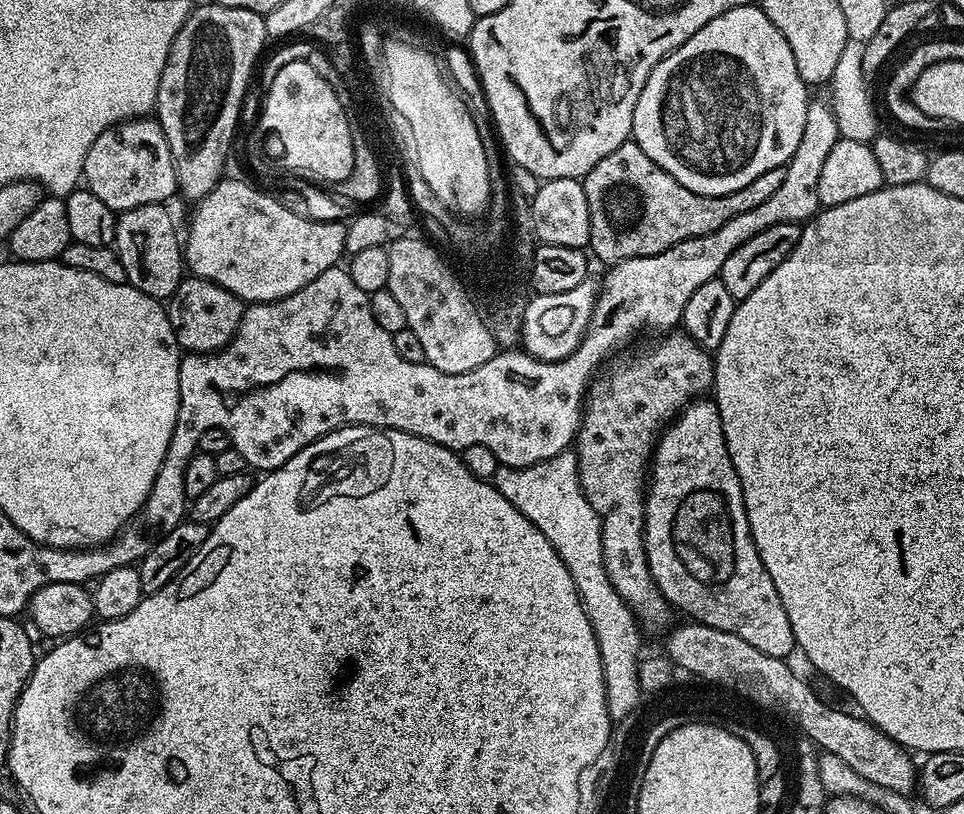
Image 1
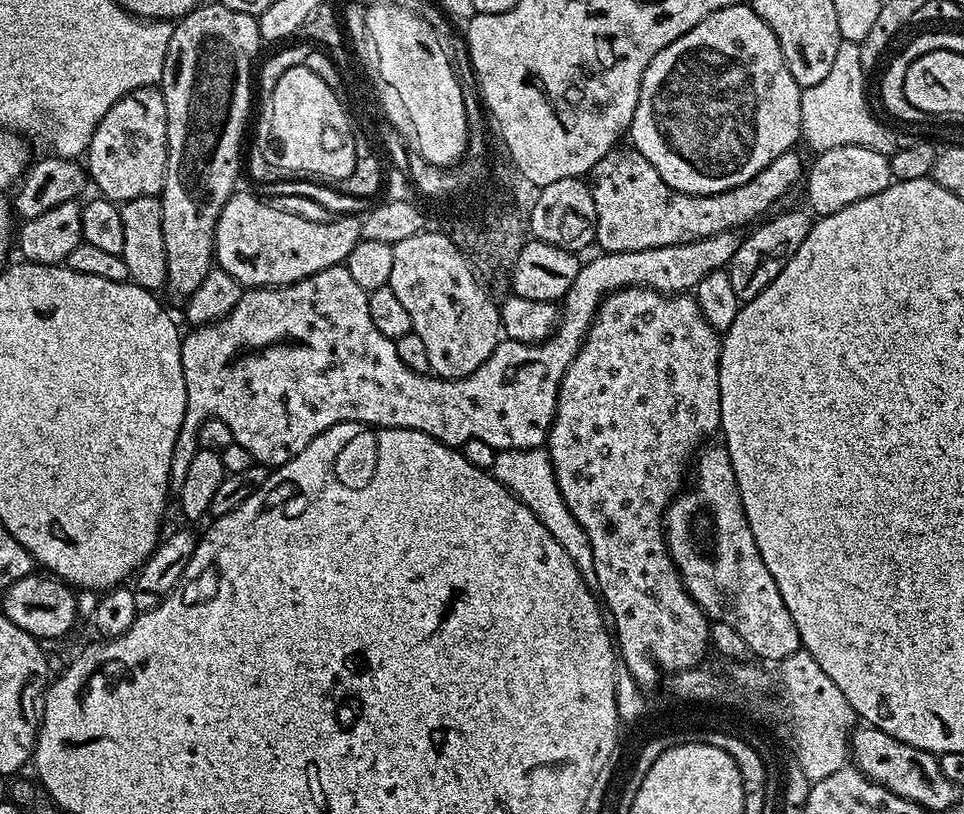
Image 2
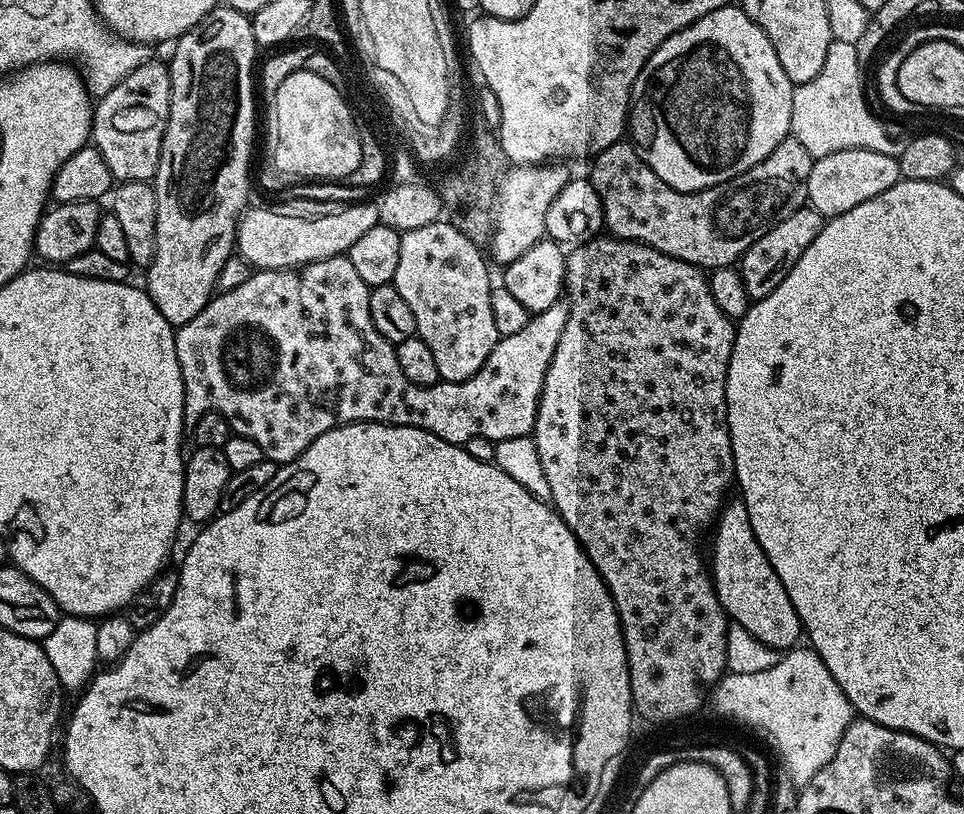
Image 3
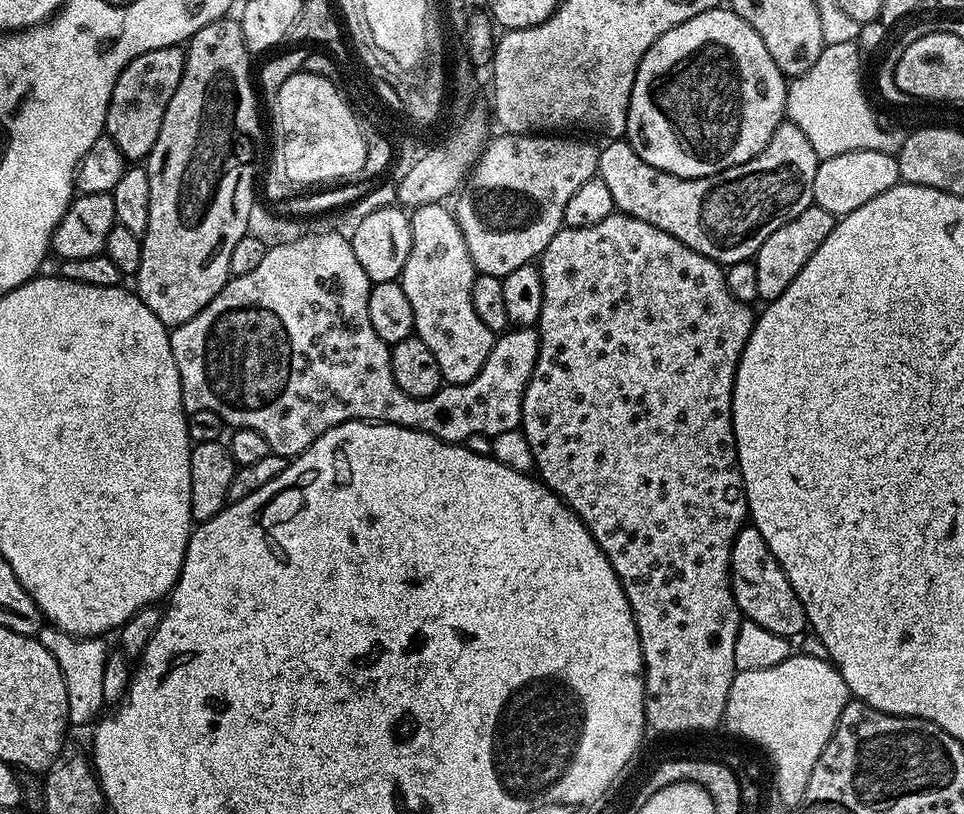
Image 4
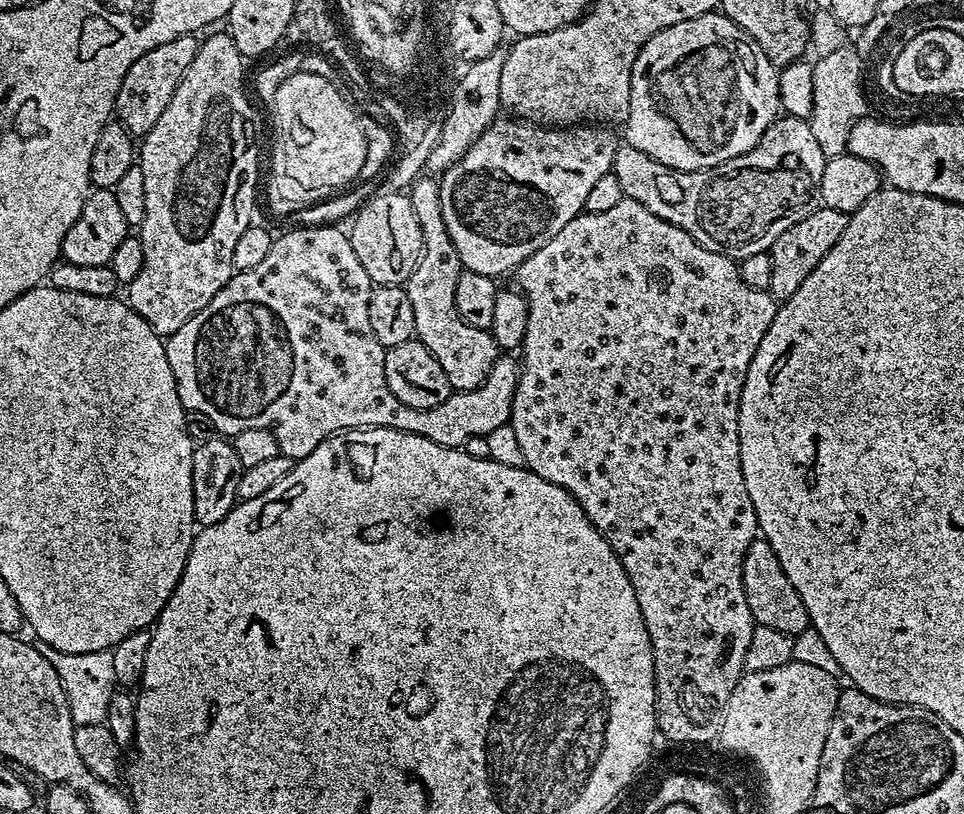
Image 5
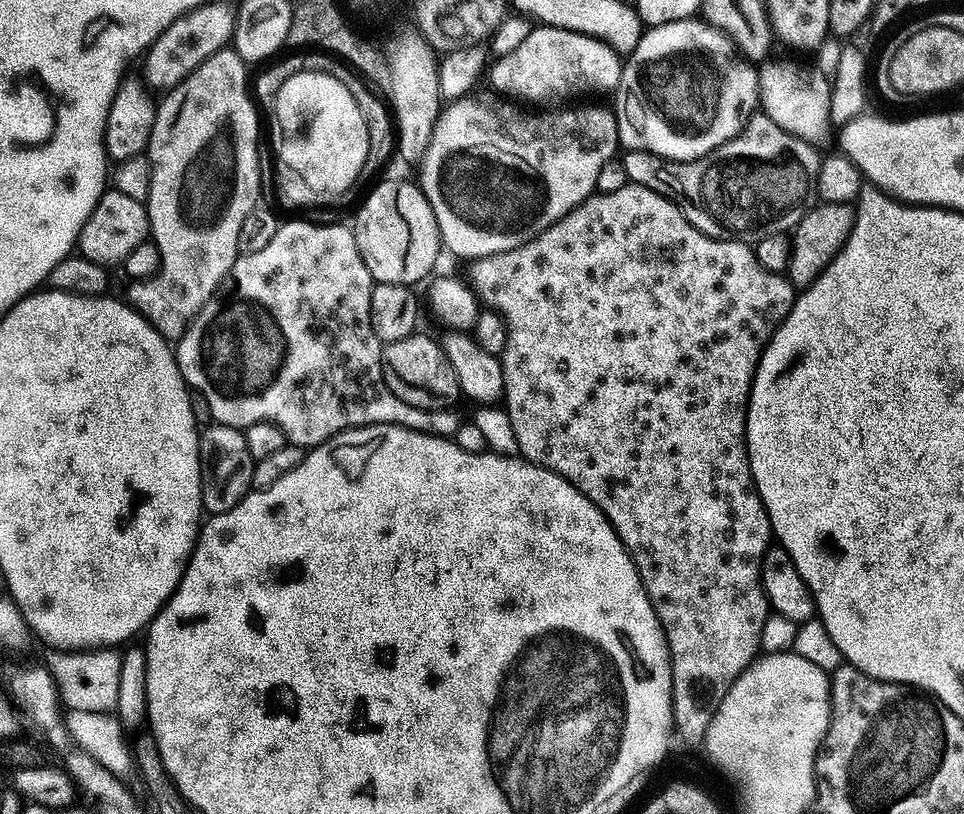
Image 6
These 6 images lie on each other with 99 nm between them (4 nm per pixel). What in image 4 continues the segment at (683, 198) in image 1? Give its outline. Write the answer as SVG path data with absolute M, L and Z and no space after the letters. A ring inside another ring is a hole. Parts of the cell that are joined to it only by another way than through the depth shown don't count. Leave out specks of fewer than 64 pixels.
M612 138L607 142L608 145L603 145L600 148L600 161L596 170L602 178L602 182L606 182L606 186L610 189L610 198L614 198L615 211L624 212L634 218L642 218L642 222L650 222L650 226L658 226L658 230L666 230L666 234L678 238L678 242L690 246L690 250L710 258L721 266L752 260L758 246L762 246L762 242L766 242L766 238L770 238L770 234L774 234L774 230L778 230L778 226L786 226L786 222L790 222L790 218L798 218L798 214L802 214L802 210L806 210L813 204L815 176L804 176L798 170L798 164L784 162L784 164L776 164L774 168L756 170L758 174L750 174L748 178L742 178L734 184L728 184L726 188L716 190L716 192L720 192L720 196L726 196L726 198L722 198L722 202L716 208L716 216L714 216L714 212L712 214L708 212L712 208L712 176L690 178L689 180L678 178L674 174L650 166L650 162L642 162L642 158L638 158L636 151L628 145L627 139ZM680 192L686 192L686 204L682 204L682 206L686 206L686 220L698 220L698 218L704 220L704 224L710 230L710 238L712 238L710 242L708 240L706 242L692 242L692 240L698 240L696 238L698 224L694 224L694 222L692 224L678 224L678 204L680 204L678 194Z

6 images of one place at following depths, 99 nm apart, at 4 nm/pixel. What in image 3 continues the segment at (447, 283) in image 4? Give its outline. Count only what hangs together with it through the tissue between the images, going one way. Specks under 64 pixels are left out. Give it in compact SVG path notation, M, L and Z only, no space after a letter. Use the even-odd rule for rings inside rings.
M444 218L400 233L398 270L394 270L392 283L410 305L416 319L416 335L430 346L441 381L449 384L473 376L490 358L490 350L501 337L490 311L494 284L488 281L489 261L486 256L484 261L478 245L471 235Z

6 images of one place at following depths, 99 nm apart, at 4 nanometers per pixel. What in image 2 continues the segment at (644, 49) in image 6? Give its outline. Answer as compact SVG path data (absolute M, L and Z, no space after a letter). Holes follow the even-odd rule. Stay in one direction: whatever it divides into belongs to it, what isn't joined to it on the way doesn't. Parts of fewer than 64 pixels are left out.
M738 2L734 6L726 6L722 10L710 14L705 20L698 22L698 26L694 26L686 34L682 34L682 38L670 42L670 46L658 50L658 54L654 54L654 58L650 62L650 66L646 66L646 74L642 78L638 106L634 110L630 129L630 137L632 136L630 144L636 151L644 155L646 162L650 162L650 166L654 166L654 170L658 170L658 174L662 174L662 182L666 182L674 190L691 196L709 196L725 192L754 178L762 169L770 166L770 162L774 162L774 158L789 151L795 145L792 144L795 140L801 139L801 91L798 82L794 82L794 78L786 66L786 58L782 58L782 46L778 46L778 38L774 38L774 30L770 30L770 26L766 26L766 22L762 22L762 18L747 3Z

